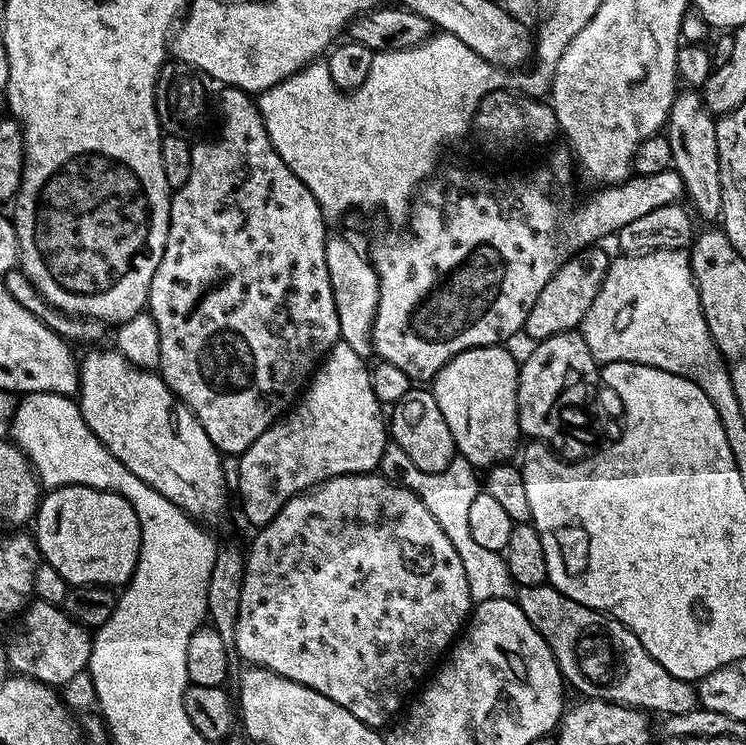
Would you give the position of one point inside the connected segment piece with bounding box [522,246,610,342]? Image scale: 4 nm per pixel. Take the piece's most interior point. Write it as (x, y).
(561, 307)

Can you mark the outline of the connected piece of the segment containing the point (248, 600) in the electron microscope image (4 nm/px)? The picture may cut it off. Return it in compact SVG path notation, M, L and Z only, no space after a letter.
M379 474L335 476L322 480L316 487L290 498L286 506L278 510L275 518L257 532L260 533L253 538L252 549L246 552L241 605L238 606L237 626L234 630L234 642L241 661L248 666L266 667L282 674L282 678L310 686L310 690L318 690L318 694L326 694L326 698L350 710L350 714L354 714L354 718L358 718L358 722L366 727L383 729L383 724L400 707L405 707L404 699L411 694L412 687L416 683L419 685L433 671L437 661L451 649L474 607L470 586L466 582L466 570L462 566L462 558L458 558L458 550L454 550L442 526L438 526L434 514L426 510L424 503L412 491Z

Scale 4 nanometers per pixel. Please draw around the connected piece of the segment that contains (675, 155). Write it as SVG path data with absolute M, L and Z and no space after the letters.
M677 91L668 115L666 135L672 151L672 167L682 178L687 203L691 205L699 219L701 216L704 220L715 221L720 215L722 206L722 178L718 170L716 120L713 113L704 107L704 97L699 91Z

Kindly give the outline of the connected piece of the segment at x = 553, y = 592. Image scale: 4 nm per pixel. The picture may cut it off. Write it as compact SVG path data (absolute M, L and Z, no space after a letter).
M552 583L539 584L538 586L517 587L514 592L514 603L520 607L522 614L542 634L546 646L554 654L560 667L560 673L565 681L572 684L581 693L581 697L589 700L610 700L614 704L624 704L628 708L638 708L649 714L661 712L661 717L681 716L698 706L695 687L682 678L674 678L662 662L658 662L638 642L638 638L622 622L609 616L607 612L599 612L590 606L582 606L574 602L574 598L566 598Z

